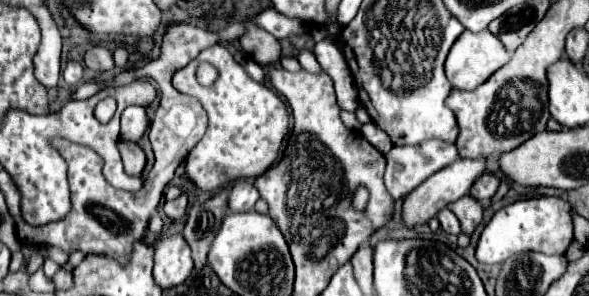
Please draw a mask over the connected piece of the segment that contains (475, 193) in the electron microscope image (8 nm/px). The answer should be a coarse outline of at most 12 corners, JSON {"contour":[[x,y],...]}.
{"contour":[[483,174],[469,190],[469,196],[479,202],[493,198],[499,188],[499,178]]}

